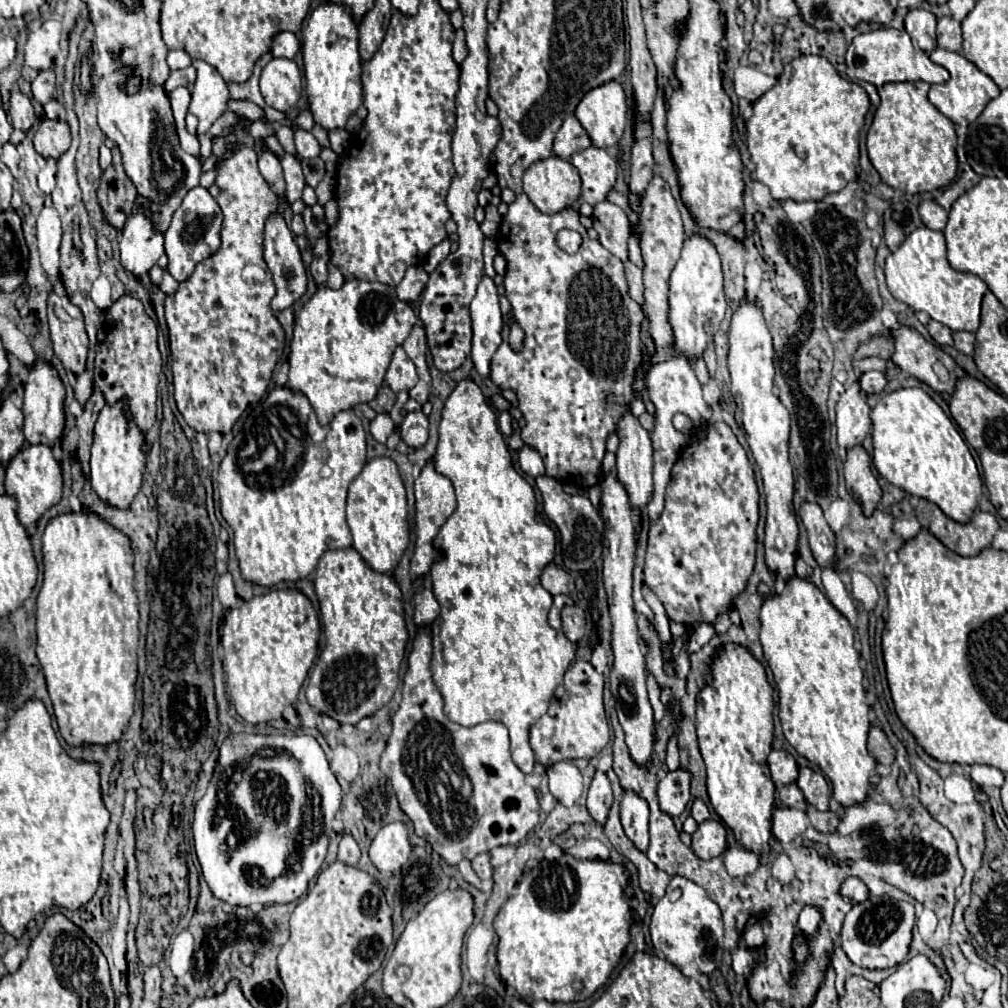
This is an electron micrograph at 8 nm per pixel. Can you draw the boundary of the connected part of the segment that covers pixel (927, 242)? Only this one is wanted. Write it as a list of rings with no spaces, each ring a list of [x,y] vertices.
[[[927,227],[915,229],[903,245],[887,257],[885,277],[889,291],[913,311],[929,313],[931,319],[947,325],[951,331],[975,333],[979,329],[981,299],[987,285],[973,273],[955,271],[945,259],[945,249],[945,237],[941,231],[931,231]]]

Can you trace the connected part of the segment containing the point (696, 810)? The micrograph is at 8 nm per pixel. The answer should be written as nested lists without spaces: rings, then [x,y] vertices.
[[[695,799],[695,801],[693,801],[693,807],[691,807],[691,817],[693,817],[697,823],[707,821],[707,819],[709,819],[709,809],[707,809],[707,805],[705,805],[703,801]]]

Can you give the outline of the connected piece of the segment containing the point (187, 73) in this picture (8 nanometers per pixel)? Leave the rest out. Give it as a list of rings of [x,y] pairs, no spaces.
[[[187,67],[187,69],[171,71],[169,79],[165,81],[165,89],[171,93],[175,87],[179,85],[189,85],[190,82],[195,81],[195,67]]]

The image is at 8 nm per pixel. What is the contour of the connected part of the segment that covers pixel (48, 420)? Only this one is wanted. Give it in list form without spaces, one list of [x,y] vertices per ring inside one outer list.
[[[35,361],[35,365],[29,369],[29,379],[25,383],[25,405],[23,405],[23,415],[25,415],[23,435],[29,445],[53,447],[57,439],[61,439],[61,433],[65,427],[63,399],[65,399],[65,387],[57,371],[47,363]]]

